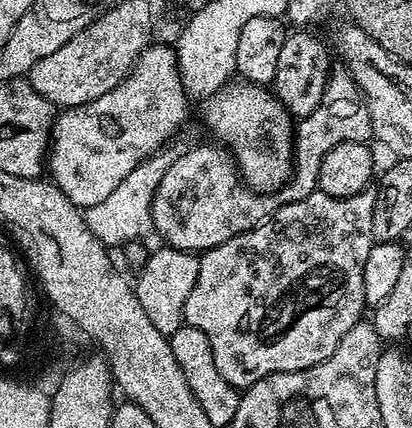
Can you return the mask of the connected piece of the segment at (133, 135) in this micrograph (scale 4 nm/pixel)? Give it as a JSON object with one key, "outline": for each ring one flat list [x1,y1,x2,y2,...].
{"outline":[[150,44,146,50,141,53,139,60,133,66,133,71,121,81,115,88,111,88,111,92,107,92,103,96,99,96,99,100,91,100,82,106,68,107,64,112,56,115,53,132,51,135,51,145,47,155,47,174,54,186,58,186,60,190,68,196,69,199,77,205,78,208,88,208,95,204,100,204,101,201,107,200,107,196,111,196,111,192,115,192,115,188,119,188,119,183,126,178,130,172,135,172,135,168,140,162,145,162,150,156,158,153,162,149,161,146,181,125,185,122,185,117,189,114,189,102,185,92,185,86,181,83,181,73,177,67,177,51,172,45,157,46]]}

